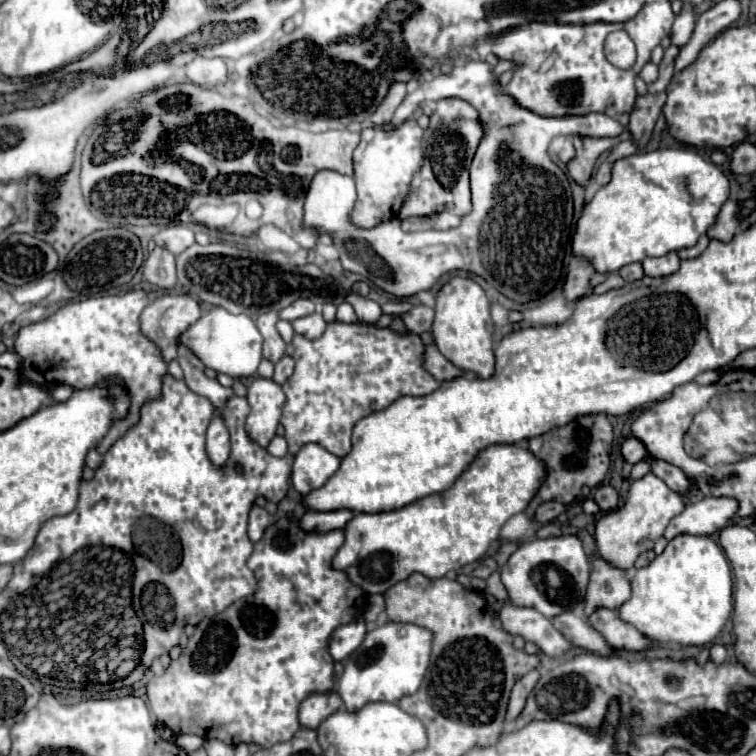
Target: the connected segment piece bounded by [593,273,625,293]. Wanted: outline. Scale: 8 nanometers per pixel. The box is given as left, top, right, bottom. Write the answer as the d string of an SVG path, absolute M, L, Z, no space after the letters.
M609 273L607 279L593 289L593 293L607 293L609 289L619 289L619 287L623 287L623 285L625 285L625 281L621 279L619 273Z

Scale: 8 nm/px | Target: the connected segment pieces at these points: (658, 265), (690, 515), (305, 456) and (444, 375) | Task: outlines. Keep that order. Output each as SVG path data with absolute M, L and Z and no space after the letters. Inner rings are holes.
M667 253L663 257L647 257L643 261L643 269L649 277L665 277L679 269L679 257L677 253Z
M703 495L699 501L689 503L683 513L673 517L669 527L665 529L665 539L673 539L677 535L711 535L713 531L721 531L735 517L739 509L739 501L733 497L711 497Z
M309 443L295 455L291 483L305 497L311 491L323 487L329 477L339 469L339 465L341 457L329 453L317 443Z
M427 345L425 349L425 355L423 355L423 361L425 361L425 369L437 379L437 381L453 381L457 377L463 377L465 373L455 367L451 361L447 361L439 349L435 345Z

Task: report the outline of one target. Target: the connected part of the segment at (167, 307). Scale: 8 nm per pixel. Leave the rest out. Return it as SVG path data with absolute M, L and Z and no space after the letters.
M163 295L149 303L141 317L141 333L157 345L165 363L177 357L177 341L185 329L201 317L201 309L189 295Z

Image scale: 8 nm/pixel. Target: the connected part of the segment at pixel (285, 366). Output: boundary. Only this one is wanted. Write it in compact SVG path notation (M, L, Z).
M285 355L281 361L275 363L275 375L273 375L273 381L279 383L279 385L283 385L283 383L293 375L293 369L295 369L293 357Z

